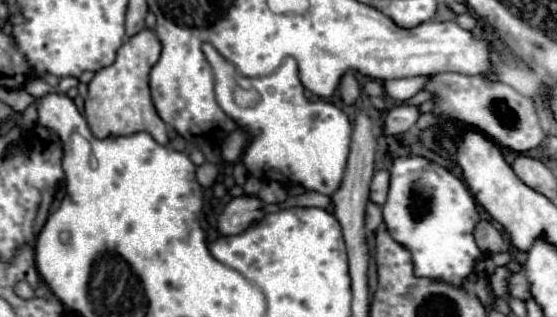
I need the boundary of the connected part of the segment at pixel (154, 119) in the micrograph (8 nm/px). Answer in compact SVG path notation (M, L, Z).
M142 30L122 44L114 64L98 70L88 84L88 98L84 100L84 116L96 138L130 136L136 132L148 132L158 144L168 144L168 132L162 118L154 110L148 86L148 74L154 62L158 62L162 46L152 30Z

